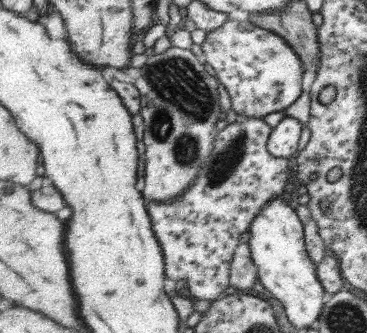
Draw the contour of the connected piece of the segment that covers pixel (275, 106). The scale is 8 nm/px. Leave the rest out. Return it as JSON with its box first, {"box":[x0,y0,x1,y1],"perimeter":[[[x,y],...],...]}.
{"box":[201,19,306,119],"perimeter":[[[228,19],[223,26],[207,33],[201,47],[203,50],[202,60],[215,70],[216,77],[228,91],[232,109],[239,117],[261,119],[273,112],[285,112],[304,93],[303,75],[306,72],[296,49],[288,43],[287,39],[271,30],[260,28],[251,20],[238,22]]]}

